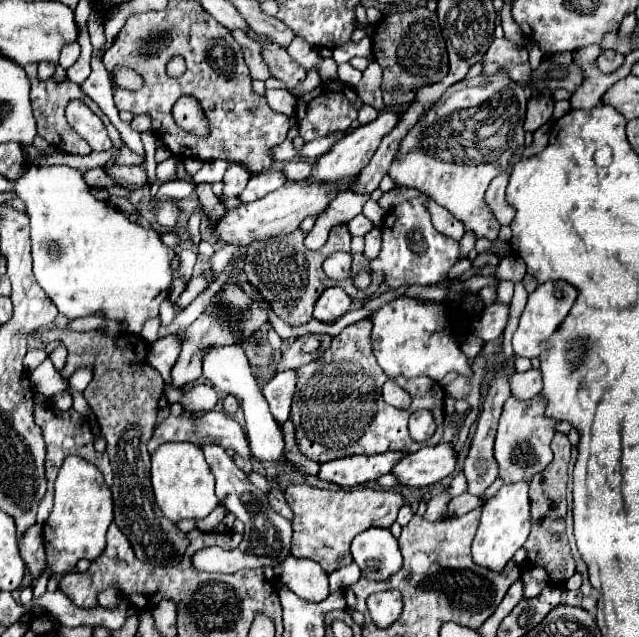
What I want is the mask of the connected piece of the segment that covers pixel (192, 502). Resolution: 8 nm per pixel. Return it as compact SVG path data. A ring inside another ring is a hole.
M193 443L161 445L161 449L151 455L151 483L157 505L173 523L183 519L203 519L219 505L215 497L215 477L203 457L203 451Z

